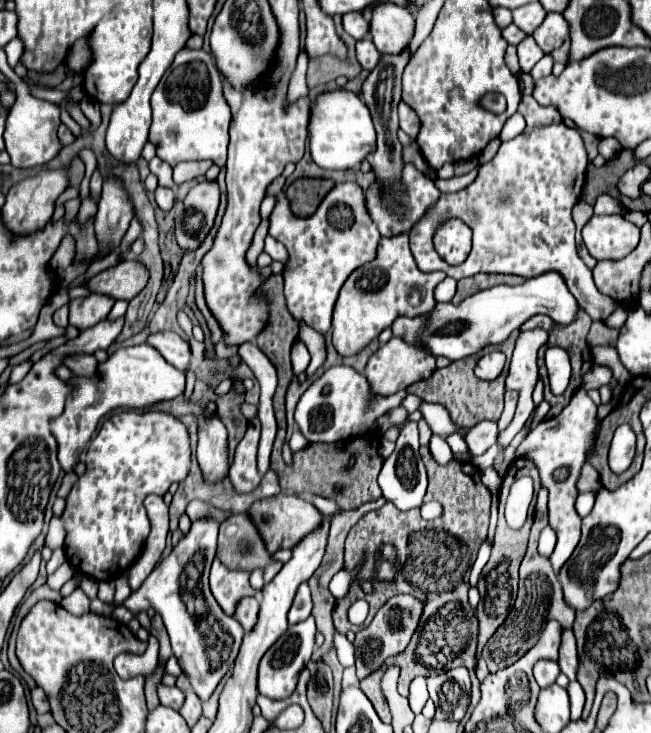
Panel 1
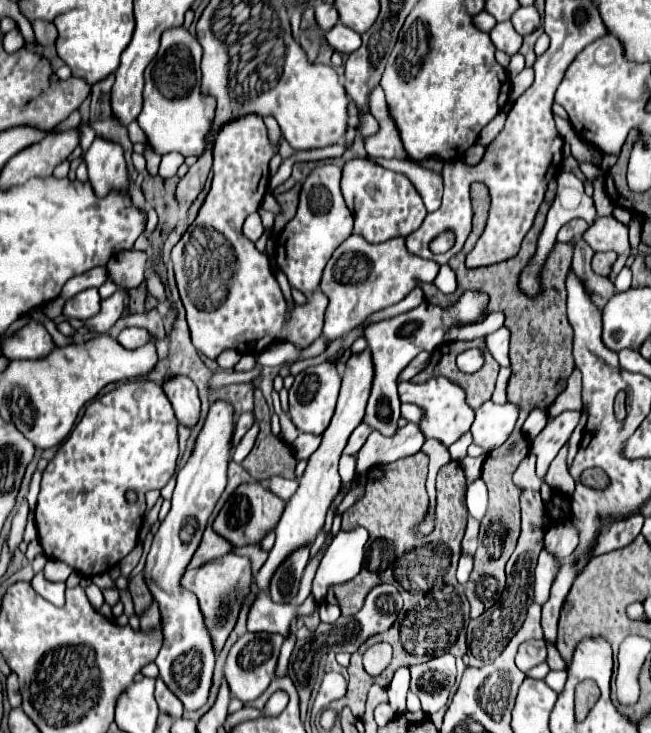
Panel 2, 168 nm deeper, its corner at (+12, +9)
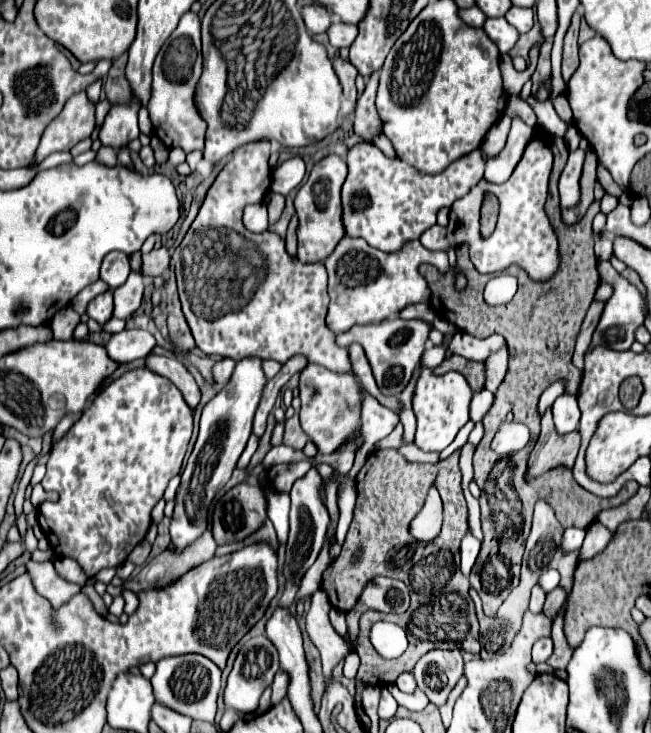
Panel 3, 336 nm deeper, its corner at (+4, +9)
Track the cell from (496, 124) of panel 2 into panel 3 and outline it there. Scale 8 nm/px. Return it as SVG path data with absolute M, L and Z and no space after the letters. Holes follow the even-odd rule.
M504 114L504 116L490 128L488 136L484 138L482 148L484 148L484 152L486 152L490 158L496 158L496 156L502 152L502 148L504 148L504 144L506 144L506 138L508 138L508 132L510 132L510 122L512 122L512 120Z

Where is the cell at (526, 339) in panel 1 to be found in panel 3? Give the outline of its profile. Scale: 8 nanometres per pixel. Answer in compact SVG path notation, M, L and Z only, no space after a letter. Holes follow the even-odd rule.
M456 332L454 334L454 354L464 356L466 360L478 360L482 362L484 358L488 358L494 350L502 348L506 342L502 336L494 334L486 340L478 340L466 332Z

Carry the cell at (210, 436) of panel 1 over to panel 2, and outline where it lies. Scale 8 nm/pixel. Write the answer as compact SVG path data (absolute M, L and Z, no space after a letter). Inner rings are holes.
M176 376L166 380L162 388L174 408L178 422L186 428L194 428L200 420L200 398L194 382L188 376Z

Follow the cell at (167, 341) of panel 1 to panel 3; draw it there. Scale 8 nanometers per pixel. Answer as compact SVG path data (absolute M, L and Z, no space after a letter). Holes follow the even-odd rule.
M122 330L118 334L112 334L104 348L112 360L116 360L120 364L128 364L136 358L148 356L154 346L156 346L156 340L150 332Z

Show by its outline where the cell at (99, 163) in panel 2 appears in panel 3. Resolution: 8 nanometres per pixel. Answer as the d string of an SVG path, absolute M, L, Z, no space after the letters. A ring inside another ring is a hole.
M132 98L128 104L112 104L100 128L100 140L104 146L120 148L138 138L138 108L138 98Z

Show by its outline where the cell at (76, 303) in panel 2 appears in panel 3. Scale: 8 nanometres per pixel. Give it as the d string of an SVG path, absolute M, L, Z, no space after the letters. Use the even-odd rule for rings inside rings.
M106 290L104 294L96 296L88 304L88 316L94 318L100 326L104 326L112 318L112 290Z

